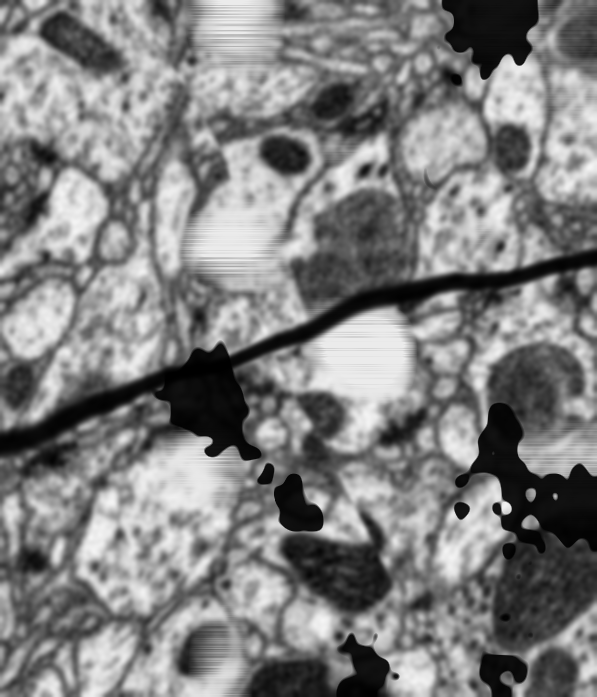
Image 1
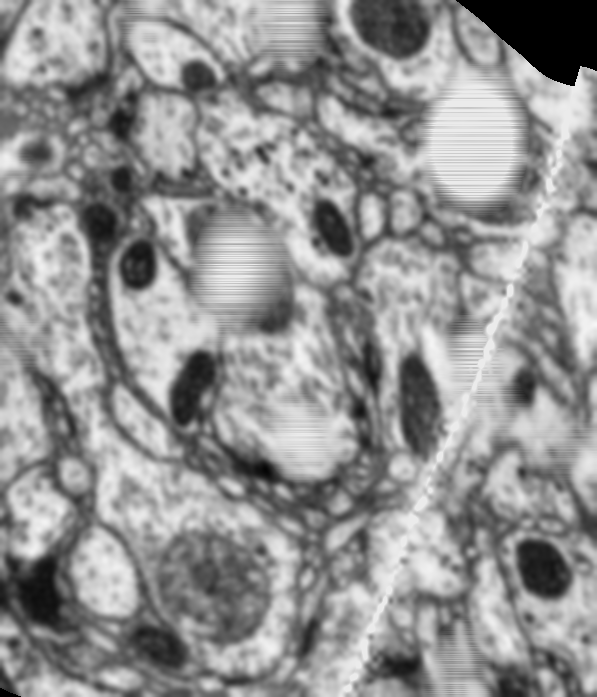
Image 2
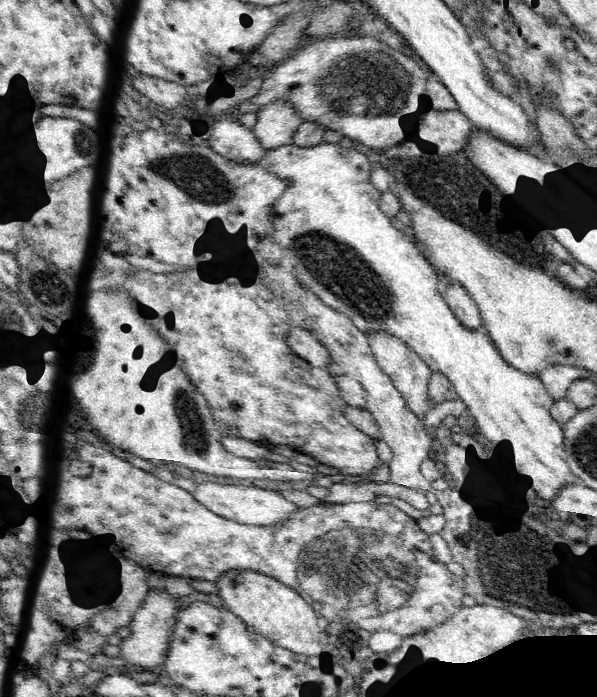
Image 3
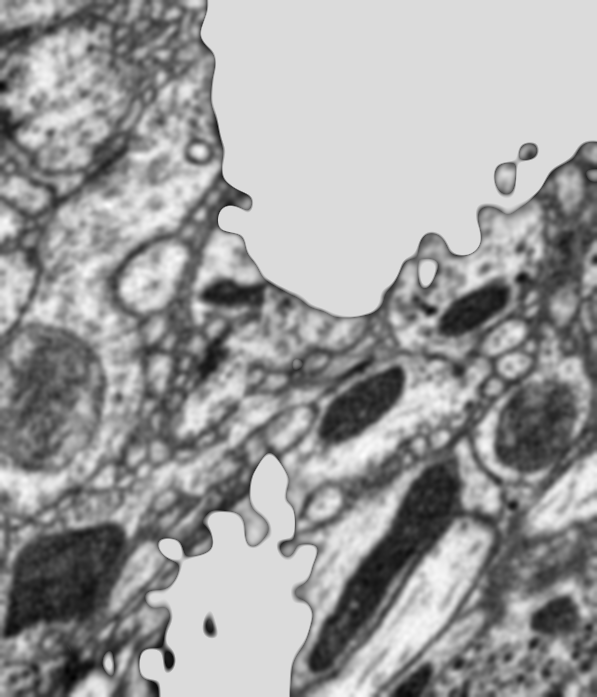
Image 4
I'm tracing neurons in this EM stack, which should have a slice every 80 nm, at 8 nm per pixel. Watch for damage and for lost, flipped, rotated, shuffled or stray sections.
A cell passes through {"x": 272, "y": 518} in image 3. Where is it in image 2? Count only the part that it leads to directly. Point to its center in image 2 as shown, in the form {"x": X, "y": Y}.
{"x": 151, "y": 432}

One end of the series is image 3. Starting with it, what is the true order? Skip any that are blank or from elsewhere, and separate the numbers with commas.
3, 4, 2, 1

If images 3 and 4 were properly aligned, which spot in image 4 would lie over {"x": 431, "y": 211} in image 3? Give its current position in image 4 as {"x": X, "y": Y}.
{"x": 410, "y": 481}

